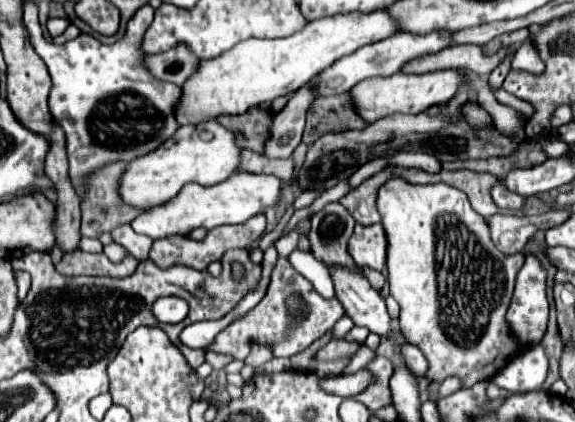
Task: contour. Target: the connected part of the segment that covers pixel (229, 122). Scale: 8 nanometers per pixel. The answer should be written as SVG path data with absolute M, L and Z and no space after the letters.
M257 105L247 109L243 115L219 115L217 121L223 123L223 127L231 127L235 135L239 135L239 143L243 143L245 149L263 155L265 143L271 139L273 109L271 105Z

